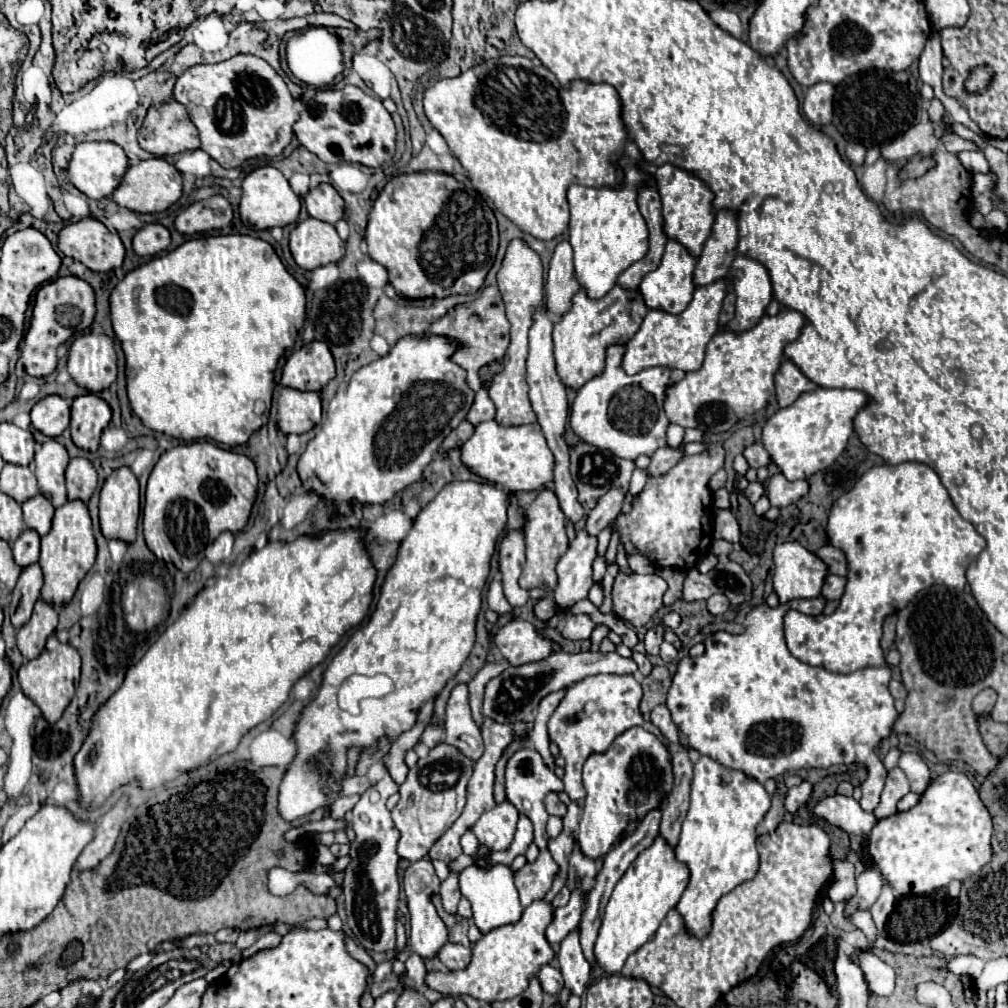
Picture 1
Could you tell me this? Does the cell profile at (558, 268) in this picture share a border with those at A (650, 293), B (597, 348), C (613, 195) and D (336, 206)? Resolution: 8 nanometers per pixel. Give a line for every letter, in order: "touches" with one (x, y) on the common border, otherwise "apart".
A: apart
B: touches (570, 304)
C: touches (573, 262)
D: apart

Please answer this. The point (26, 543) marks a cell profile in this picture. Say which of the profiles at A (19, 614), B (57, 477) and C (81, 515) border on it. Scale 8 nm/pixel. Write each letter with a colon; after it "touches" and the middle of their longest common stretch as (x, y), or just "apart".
A: touches (29, 565)
B: apart
C: touches (39, 549)

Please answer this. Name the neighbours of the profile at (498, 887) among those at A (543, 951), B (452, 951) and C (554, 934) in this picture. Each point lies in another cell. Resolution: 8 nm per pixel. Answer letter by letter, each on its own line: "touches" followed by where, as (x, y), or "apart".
A: touches (506, 924)
B: apart
C: apart

